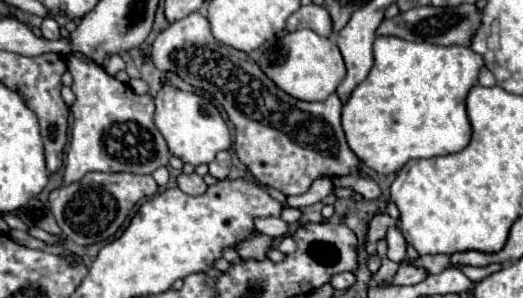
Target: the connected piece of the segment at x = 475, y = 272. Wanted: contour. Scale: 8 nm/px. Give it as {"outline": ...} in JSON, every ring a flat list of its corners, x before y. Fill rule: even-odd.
{"outline":[[495,263,495,265,489,265,489,267,461,267,463,269,463,273,471,279,471,281,479,281,479,279,485,279,489,273,493,273,493,271,497,271,501,265,499,263]]}

